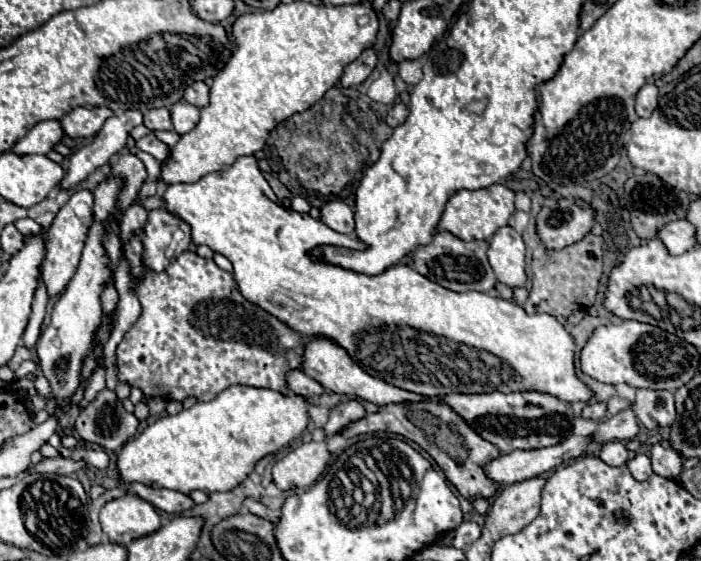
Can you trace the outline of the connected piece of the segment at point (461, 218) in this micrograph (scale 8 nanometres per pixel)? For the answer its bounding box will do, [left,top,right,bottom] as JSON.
[437,184,515,240]

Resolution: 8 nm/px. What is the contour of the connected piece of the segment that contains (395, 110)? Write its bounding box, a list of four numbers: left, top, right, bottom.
[385,102,409,128]

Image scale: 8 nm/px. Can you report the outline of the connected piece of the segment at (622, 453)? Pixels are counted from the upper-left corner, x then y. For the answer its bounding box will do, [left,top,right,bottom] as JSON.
[599,440,629,466]

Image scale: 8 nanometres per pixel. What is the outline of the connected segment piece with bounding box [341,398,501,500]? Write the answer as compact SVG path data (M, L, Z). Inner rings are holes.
M425 398L419 402L387 404L381 410L351 422L351 426L345 426L341 430L341 436L353 438L367 432L393 432L419 444L439 464L445 476L467 500L479 500L479 498L491 500L499 490L499 482L487 478L485 474L487 462L495 460L501 454L499 448L479 438L479 434L475 434L475 430L471 430L471 426L467 426L467 422L463 422L463 418L459 418L459 414L455 414L455 410L451 410L451 406L447 406L445 402Z

